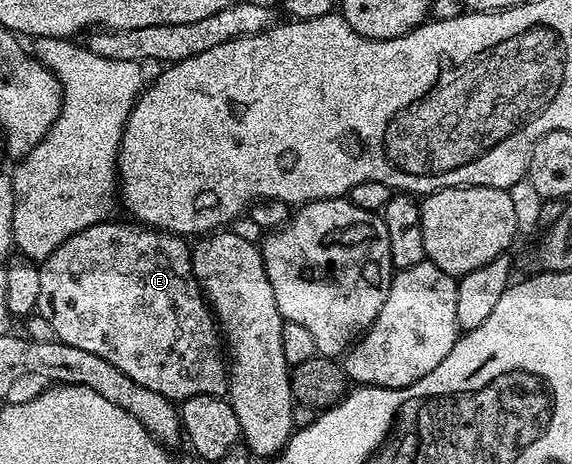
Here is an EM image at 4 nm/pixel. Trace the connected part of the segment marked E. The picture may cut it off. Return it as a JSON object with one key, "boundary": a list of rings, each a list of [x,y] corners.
{"boundary":[[[115,221],[86,226],[42,259],[38,317],[51,322],[55,333],[52,335],[58,341],[99,356],[129,376],[129,380],[161,396],[182,400],[202,394],[222,395],[229,386],[229,366],[216,319],[191,271],[192,247],[186,246],[180,235],[130,221]]]}

